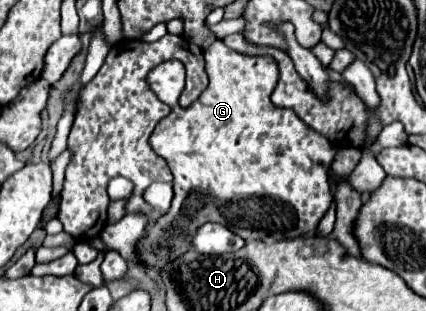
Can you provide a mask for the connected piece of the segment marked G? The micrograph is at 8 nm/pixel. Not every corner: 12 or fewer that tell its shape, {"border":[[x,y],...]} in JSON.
{"border":[[205,48],[209,86],[151,148],[171,208],[137,242],[161,270],[205,222],[315,232],[337,146],[271,104],[267,56]]}

